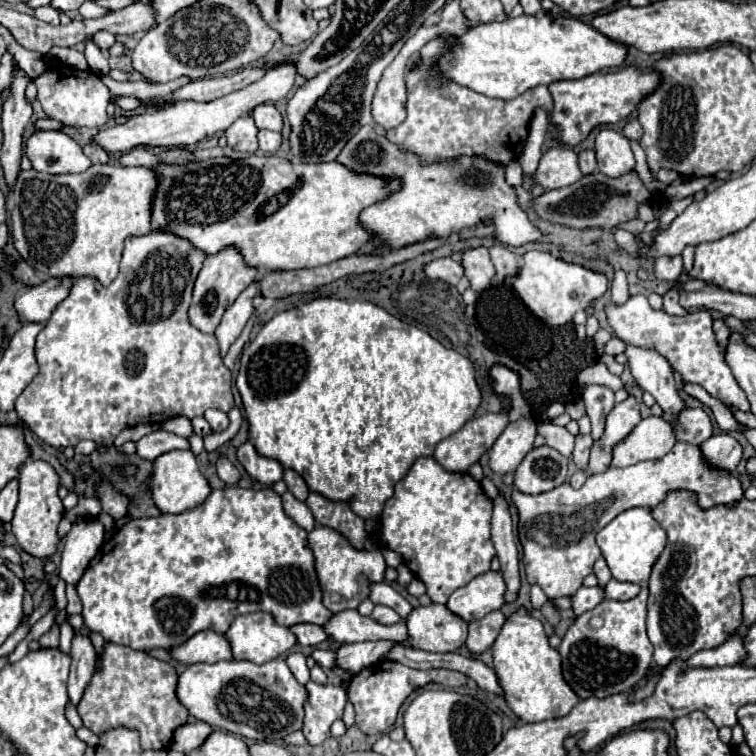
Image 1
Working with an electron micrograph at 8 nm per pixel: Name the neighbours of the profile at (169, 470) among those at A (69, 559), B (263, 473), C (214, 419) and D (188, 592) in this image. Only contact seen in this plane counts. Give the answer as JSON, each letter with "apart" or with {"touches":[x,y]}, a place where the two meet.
{"A":"apart","B":"apart","C":"apart","D":{"touches":[190,509]}}

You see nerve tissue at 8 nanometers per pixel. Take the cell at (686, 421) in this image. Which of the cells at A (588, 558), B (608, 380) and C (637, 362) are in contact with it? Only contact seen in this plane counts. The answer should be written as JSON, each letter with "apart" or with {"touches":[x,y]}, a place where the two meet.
{"A":{"touches":[688,442]},"B":"apart","C":{"touches":[678,416]}}

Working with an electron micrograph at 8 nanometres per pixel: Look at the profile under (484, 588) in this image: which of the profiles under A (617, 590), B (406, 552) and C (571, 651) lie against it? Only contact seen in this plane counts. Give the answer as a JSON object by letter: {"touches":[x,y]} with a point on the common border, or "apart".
{"A":"apart","B":{"touches":[466,584]},"C":"apart"}

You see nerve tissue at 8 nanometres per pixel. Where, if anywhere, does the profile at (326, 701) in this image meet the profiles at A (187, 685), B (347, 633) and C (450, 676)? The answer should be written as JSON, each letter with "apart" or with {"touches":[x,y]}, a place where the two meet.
{"A":{"touches":[304,705]},"B":"apart","C":{"touches":[346,694]}}

